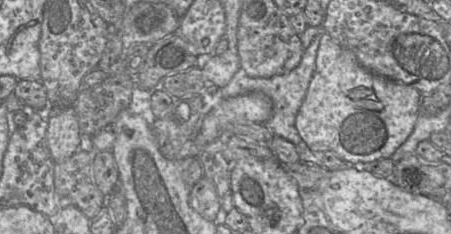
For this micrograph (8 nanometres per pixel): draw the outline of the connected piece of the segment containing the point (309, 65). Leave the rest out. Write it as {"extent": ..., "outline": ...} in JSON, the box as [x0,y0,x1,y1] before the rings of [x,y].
{"extent":[221,25,326,152],"outline":[[[322,25],[320,33],[313,39],[309,47],[304,50],[299,65],[289,73],[276,75],[270,78],[253,78],[248,76],[240,67],[230,82],[221,88],[224,99],[254,91],[261,91],[266,94],[273,102],[273,113],[264,125],[273,133],[273,135],[282,137],[293,143],[296,146],[297,152],[299,149],[308,148],[295,127],[295,121],[297,113],[306,97],[315,71],[317,52],[320,40],[324,33],[326,33],[326,31],[323,29]]]}

